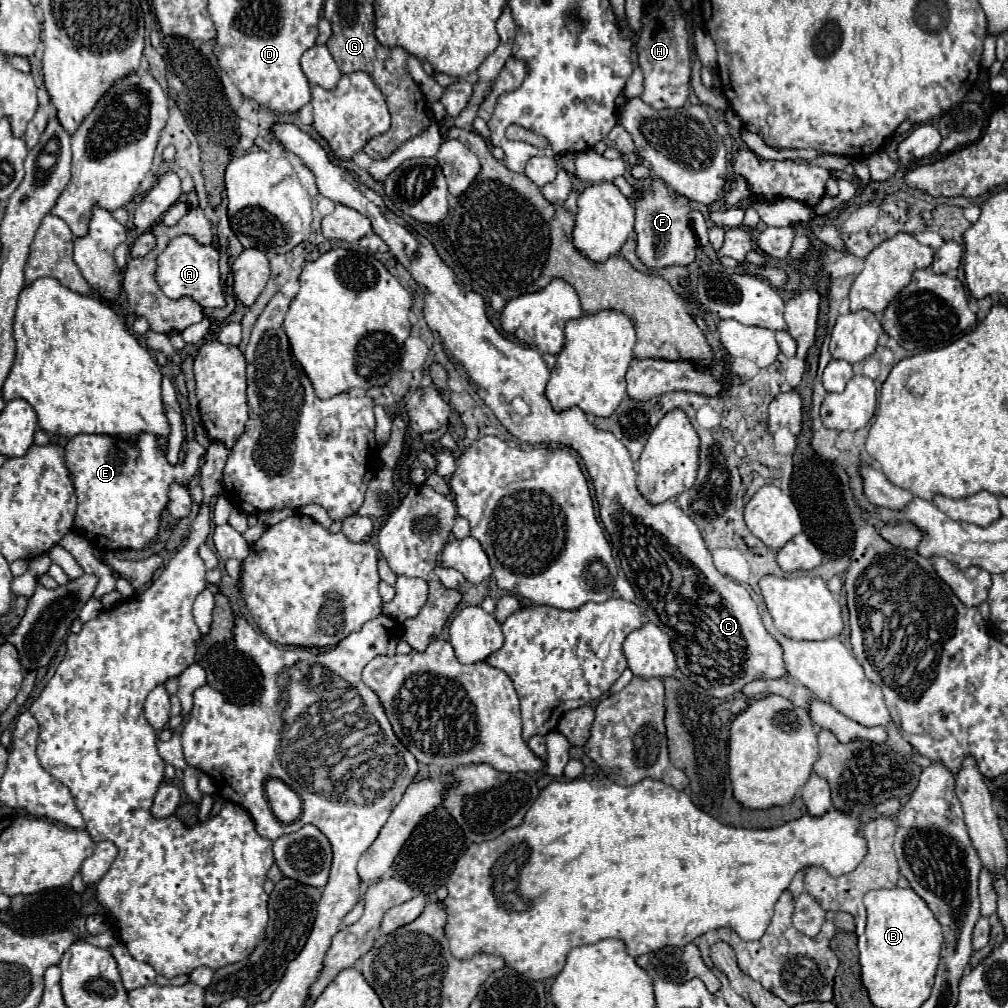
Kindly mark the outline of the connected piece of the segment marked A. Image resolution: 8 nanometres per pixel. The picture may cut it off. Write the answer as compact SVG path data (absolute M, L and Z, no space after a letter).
M188 234L176 236L168 242L166 250L158 256L154 278L162 288L162 292L172 300L188 296L196 300L202 308L224 308L226 282L220 276L218 260L220 260L220 252L214 244L200 244L194 236L188 236Z

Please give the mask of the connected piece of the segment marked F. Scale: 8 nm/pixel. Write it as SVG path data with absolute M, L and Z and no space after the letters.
M662 186L658 190L644 192L634 204L634 208L636 208L636 240L638 240L636 252L638 252L638 258L648 268L692 264L698 248L698 240L694 230L688 224L690 206L686 198L680 198L680 200L670 198L670 188Z

